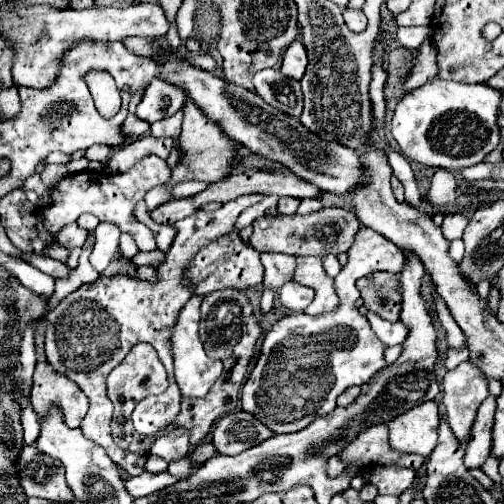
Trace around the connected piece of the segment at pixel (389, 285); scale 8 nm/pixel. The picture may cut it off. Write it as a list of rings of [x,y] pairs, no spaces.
[[[371,273],[357,279],[357,289],[361,293],[363,305],[383,315],[387,321],[399,321],[401,311],[401,283],[399,273]]]

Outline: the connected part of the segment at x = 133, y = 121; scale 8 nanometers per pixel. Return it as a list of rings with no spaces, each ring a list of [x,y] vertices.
[[[129,113],[127,119],[125,119],[125,123],[121,125],[121,131],[123,131],[123,135],[127,135],[125,143],[129,143],[129,141],[139,139],[141,135],[145,135],[145,133],[149,131],[149,125],[147,125],[145,121],[141,121],[141,119],[137,119],[135,115]]]

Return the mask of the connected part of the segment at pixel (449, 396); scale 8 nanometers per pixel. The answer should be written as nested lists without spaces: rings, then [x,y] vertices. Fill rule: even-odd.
[[[469,361],[447,371],[443,379],[443,405],[459,443],[465,445],[469,441],[475,413],[487,395],[487,377]]]

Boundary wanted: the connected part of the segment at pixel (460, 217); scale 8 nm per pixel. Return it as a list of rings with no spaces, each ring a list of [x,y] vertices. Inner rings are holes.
[[[449,213],[449,215],[445,215],[445,221],[441,225],[441,231],[443,231],[443,235],[449,241],[461,239],[467,223],[469,223],[469,217],[465,213]]]

